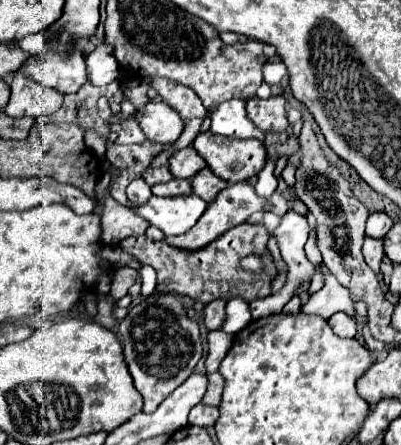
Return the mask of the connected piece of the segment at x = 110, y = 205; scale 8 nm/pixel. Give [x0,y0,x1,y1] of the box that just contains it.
[96,173,148,243]

